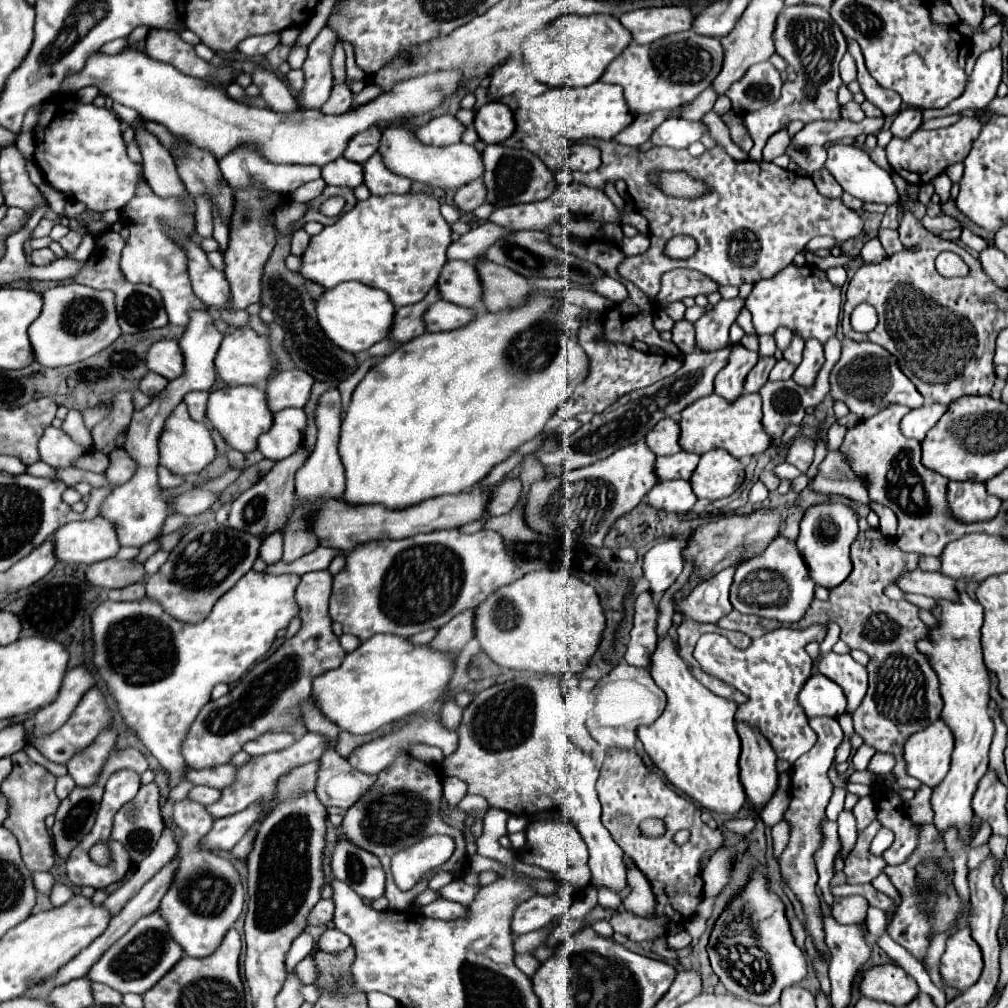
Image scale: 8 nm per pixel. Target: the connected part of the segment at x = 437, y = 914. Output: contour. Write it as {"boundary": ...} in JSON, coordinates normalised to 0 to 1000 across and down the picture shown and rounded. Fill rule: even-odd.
{"boundary":[[[435,891],[433,895],[419,899],[419,907],[425,911],[437,911],[437,913],[454,913],[460,911],[464,907],[464,901],[454,897],[454,895],[446,895],[440,891]]]}

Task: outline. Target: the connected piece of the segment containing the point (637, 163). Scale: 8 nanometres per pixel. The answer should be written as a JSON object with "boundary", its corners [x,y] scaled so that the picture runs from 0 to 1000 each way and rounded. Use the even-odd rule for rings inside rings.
{"boundary":[[[583,137],[579,141],[595,147],[597,163],[593,169],[581,173],[567,169],[567,177],[589,187],[597,187],[603,179],[619,179],[631,208],[643,218],[647,244],[631,256],[619,256],[613,264],[615,274],[629,280],[643,296],[651,294],[655,272],[669,266],[692,268],[712,282],[748,282],[780,266],[806,236],[827,234],[831,240],[837,240],[855,228],[851,210],[839,206],[835,198],[813,194],[806,177],[772,167],[766,161],[730,161],[720,153],[714,141],[692,157],[687,157],[683,149],[671,147],[633,151],[631,147],[619,147],[607,139]],[[649,167],[679,169],[696,177],[706,185],[706,192],[688,200],[659,194],[651,185],[643,185],[643,171]],[[675,232],[687,234],[692,242],[690,252],[681,258],[669,258],[659,252],[663,238]]]}

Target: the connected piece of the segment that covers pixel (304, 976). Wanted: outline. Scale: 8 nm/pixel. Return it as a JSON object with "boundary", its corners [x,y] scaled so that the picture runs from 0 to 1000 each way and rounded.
{"boundary":[[[306,946],[294,960],[294,968],[300,976],[310,976],[312,970],[313,970],[313,962],[312,962],[312,952],[310,952],[310,946]]]}

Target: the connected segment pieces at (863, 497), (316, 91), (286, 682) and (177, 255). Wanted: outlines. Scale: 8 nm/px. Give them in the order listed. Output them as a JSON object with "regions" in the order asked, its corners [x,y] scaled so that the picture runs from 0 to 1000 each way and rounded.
{"regions":[[[[821,446],[819,454],[812,460],[810,472],[804,476],[802,482],[806,488],[812,490],[831,490],[839,492],[845,498],[863,502],[861,492],[861,480],[855,472],[845,472],[845,464],[837,460],[837,452],[833,452],[833,446]]],[[[321,26],[308,44],[306,58],[300,65],[304,73],[304,83],[296,93],[298,109],[317,109],[319,103],[325,99],[329,89],[327,54],[333,40],[333,34],[325,26]]],[[[326,565],[306,567],[299,571],[293,594],[298,601],[300,623],[272,649],[248,663],[224,690],[208,694],[198,704],[198,710],[181,736],[181,750],[187,762],[202,764],[226,758],[244,736],[254,734],[262,726],[288,726],[294,732],[306,726],[302,722],[300,696],[312,698],[310,675],[329,663],[335,663],[343,651],[329,627],[329,615],[325,611],[328,585],[329,569]]],[[[141,179],[137,188],[135,188],[133,198],[129,198],[129,202],[119,210],[121,222],[127,224],[127,228],[129,228],[129,236],[125,238],[125,244],[121,250],[119,266],[121,266],[123,274],[127,276],[127,280],[147,282],[161,292],[169,321],[175,321],[175,323],[187,321],[187,308],[204,306],[190,290],[188,276],[185,270],[183,248],[163,232],[163,224],[161,224],[161,220],[167,220],[171,224],[181,226],[185,232],[190,232],[192,230],[192,214],[185,214],[183,208],[185,206],[179,200],[175,200],[173,196],[163,198],[163,196],[155,194],[149,188],[149,185]]]]}

